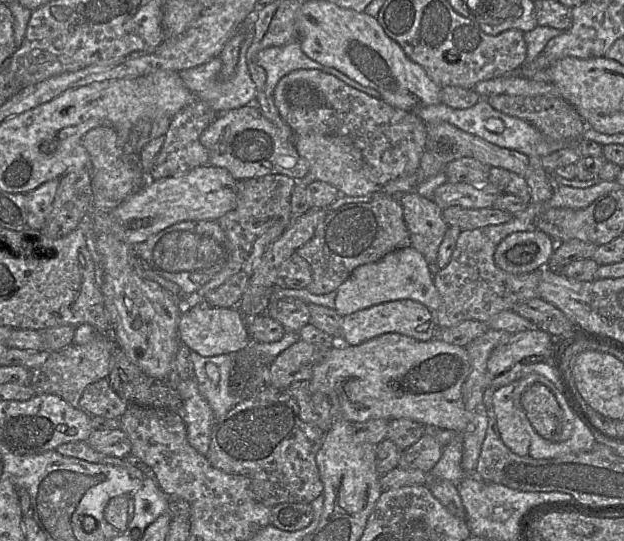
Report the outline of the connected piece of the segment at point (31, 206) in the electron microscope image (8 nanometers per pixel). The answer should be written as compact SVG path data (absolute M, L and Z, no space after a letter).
M52 179L26 193L27 227L40 231L49 215L60 179Z

